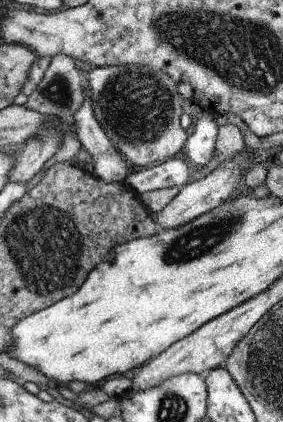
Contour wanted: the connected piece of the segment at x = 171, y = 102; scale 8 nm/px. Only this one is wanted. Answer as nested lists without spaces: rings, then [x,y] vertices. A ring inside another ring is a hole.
[[[147,65],[94,67],[86,79],[94,119],[128,165],[151,166],[182,148],[186,135],[179,125],[183,98],[164,70]]]

